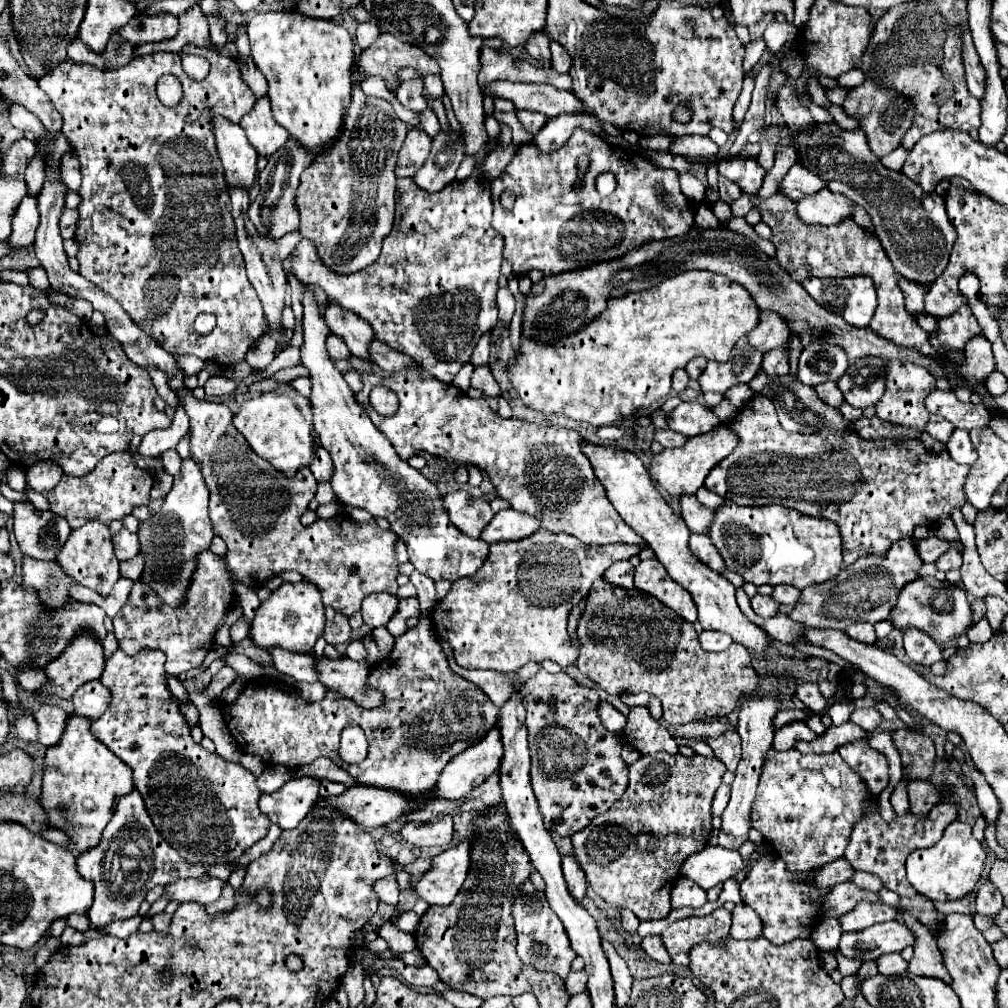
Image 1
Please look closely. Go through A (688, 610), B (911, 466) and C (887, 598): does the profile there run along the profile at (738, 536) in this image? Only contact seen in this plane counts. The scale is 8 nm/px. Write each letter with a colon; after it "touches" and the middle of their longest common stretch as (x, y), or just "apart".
A: apart
B: touches (800, 512)
C: touches (823, 580)

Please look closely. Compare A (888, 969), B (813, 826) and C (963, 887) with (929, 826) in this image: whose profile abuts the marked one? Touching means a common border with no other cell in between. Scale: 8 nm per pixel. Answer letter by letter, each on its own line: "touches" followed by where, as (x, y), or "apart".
A: apart
B: touches (852, 829)
C: touches (921, 849)

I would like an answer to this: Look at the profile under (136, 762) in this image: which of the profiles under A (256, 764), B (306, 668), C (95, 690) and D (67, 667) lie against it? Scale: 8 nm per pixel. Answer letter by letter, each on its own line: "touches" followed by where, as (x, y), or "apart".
A: touches (247, 769)
B: apart
C: touches (109, 700)
D: touches (103, 669)

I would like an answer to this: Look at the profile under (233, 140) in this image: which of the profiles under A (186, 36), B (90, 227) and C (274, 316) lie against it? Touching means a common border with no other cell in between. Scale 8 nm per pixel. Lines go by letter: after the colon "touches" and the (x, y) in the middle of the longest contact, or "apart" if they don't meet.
A: apart
B: touches (215, 144)
C: touches (238, 186)

